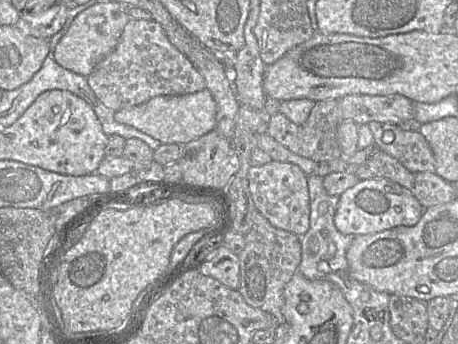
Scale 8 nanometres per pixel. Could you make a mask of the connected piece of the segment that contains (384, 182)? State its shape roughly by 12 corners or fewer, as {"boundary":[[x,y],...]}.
{"boundary":[[386,178],[339,196],[334,225],[346,235],[413,226],[424,210]]}

